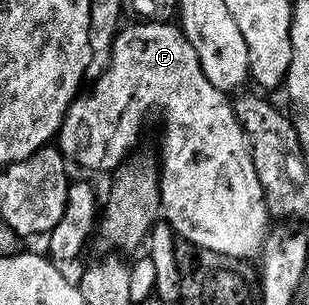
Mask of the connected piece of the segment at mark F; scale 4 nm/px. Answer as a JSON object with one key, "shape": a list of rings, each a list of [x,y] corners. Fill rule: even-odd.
{"shape":[[[146,20],[117,35],[110,67],[91,85],[94,87],[90,91],[87,89],[75,98],[58,131],[56,146],[74,166],[113,172],[139,149],[138,141],[142,138],[146,117],[155,106],[166,121],[166,139],[162,142],[163,154],[160,154],[165,221],[183,243],[211,250],[226,260],[257,259],[272,229],[272,207],[266,201],[266,193],[256,172],[250,139],[236,116],[231,99],[226,99],[229,97],[204,76],[196,48],[192,48],[177,25],[165,26],[164,23],[162,20]]]}

